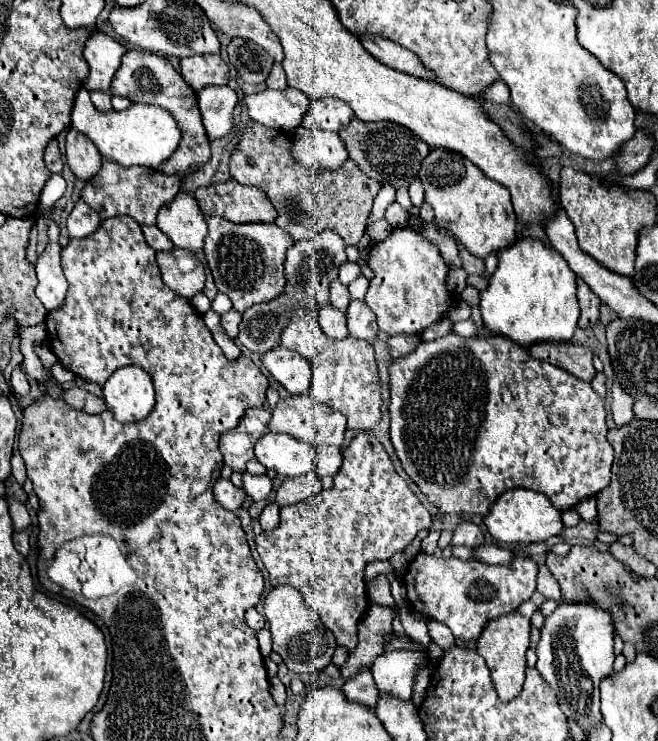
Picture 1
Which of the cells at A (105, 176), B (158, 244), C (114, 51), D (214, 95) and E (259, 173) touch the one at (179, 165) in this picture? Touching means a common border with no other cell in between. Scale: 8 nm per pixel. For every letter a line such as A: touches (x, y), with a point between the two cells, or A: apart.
A: touches (169, 173)
B: apart
C: touches (117, 69)
D: touches (202, 118)
E: apart

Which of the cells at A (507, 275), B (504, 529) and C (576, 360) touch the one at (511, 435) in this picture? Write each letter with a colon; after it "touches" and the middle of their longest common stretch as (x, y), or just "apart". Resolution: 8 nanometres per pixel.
A: touches (510, 339)
B: touches (524, 488)
C: touches (556, 366)

